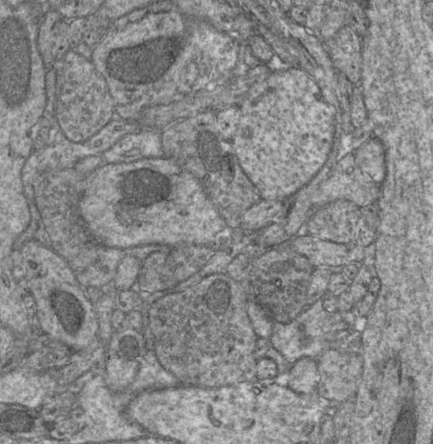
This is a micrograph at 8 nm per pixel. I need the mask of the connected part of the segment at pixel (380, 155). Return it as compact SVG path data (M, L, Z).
M372 137L353 154L361 171L374 182L381 184L386 177L385 147Z

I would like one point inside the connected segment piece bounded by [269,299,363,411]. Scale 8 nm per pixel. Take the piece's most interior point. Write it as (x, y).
(340, 363)

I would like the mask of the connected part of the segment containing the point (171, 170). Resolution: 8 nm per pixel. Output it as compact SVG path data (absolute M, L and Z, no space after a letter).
M165 156L99 166L86 176L79 215L100 245L116 248L149 244L208 246L226 228L201 182Z

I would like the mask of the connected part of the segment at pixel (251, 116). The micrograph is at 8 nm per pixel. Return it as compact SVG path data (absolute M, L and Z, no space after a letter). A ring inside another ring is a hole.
M302 68L273 71L250 89L239 108L240 120L231 143L242 170L262 199L288 198L327 161L335 139L335 110Z

